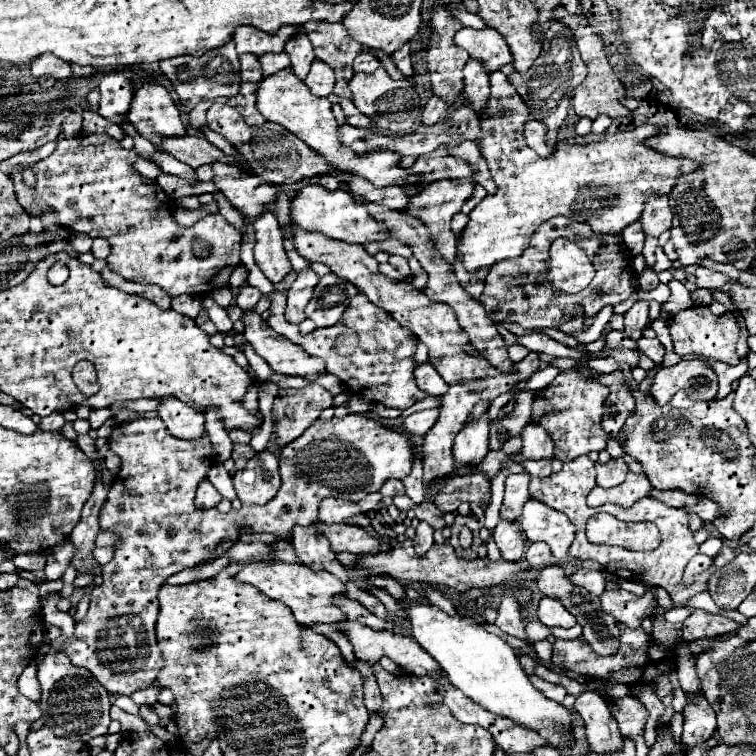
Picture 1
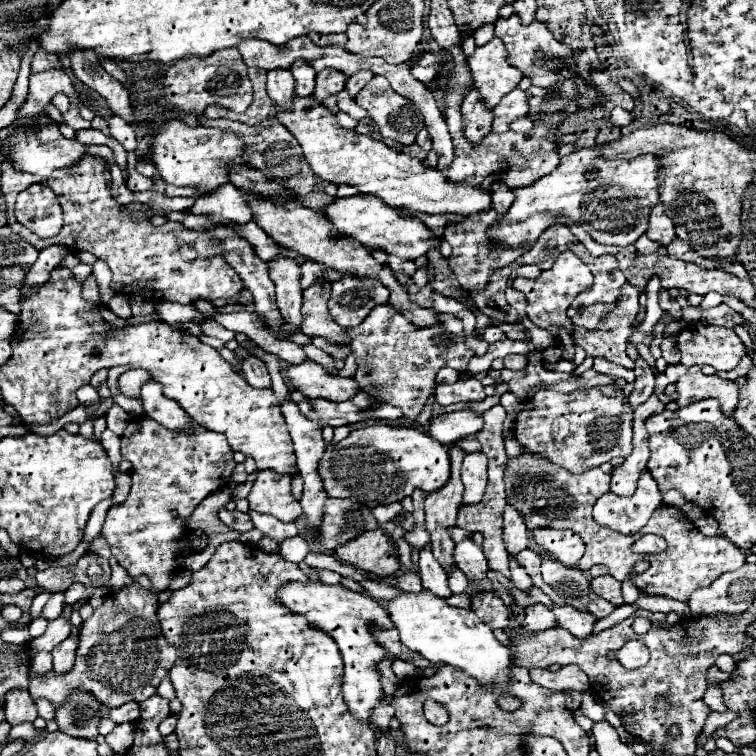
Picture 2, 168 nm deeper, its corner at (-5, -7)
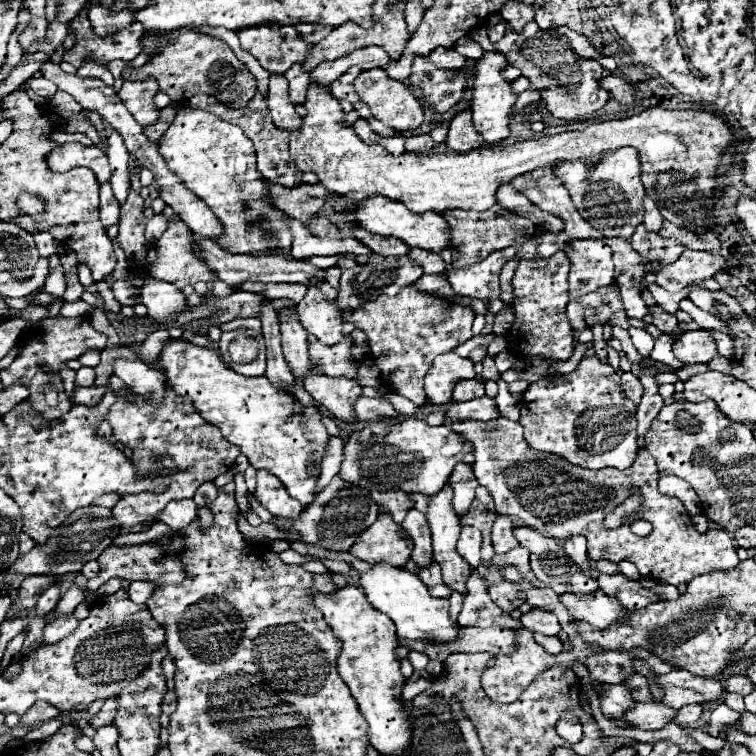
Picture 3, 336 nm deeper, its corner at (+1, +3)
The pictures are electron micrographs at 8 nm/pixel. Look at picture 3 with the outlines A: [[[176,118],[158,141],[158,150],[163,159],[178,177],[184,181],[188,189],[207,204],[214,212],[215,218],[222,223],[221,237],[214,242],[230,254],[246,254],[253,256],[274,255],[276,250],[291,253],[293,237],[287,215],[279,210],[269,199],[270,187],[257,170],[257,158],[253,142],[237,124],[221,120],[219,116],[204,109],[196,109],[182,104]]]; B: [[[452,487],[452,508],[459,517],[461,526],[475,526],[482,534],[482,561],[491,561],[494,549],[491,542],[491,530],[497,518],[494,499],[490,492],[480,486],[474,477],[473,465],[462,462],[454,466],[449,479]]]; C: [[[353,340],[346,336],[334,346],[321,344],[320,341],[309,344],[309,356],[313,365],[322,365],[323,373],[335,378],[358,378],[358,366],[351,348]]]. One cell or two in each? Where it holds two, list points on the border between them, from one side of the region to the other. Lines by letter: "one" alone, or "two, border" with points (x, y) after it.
A: one
B: two, border (479, 485), (474, 490), (473, 500), (467, 511), (459, 517)
C: one

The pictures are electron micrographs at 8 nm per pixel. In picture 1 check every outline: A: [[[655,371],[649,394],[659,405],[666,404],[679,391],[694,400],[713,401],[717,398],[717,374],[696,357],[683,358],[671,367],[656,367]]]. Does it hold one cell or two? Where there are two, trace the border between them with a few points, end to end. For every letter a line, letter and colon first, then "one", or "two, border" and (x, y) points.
A: one

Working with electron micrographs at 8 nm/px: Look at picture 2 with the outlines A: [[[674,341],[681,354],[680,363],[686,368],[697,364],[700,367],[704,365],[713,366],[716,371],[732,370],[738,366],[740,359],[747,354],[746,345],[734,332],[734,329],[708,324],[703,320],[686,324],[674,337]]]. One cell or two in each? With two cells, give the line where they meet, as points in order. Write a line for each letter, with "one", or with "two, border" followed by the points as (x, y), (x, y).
A: one

